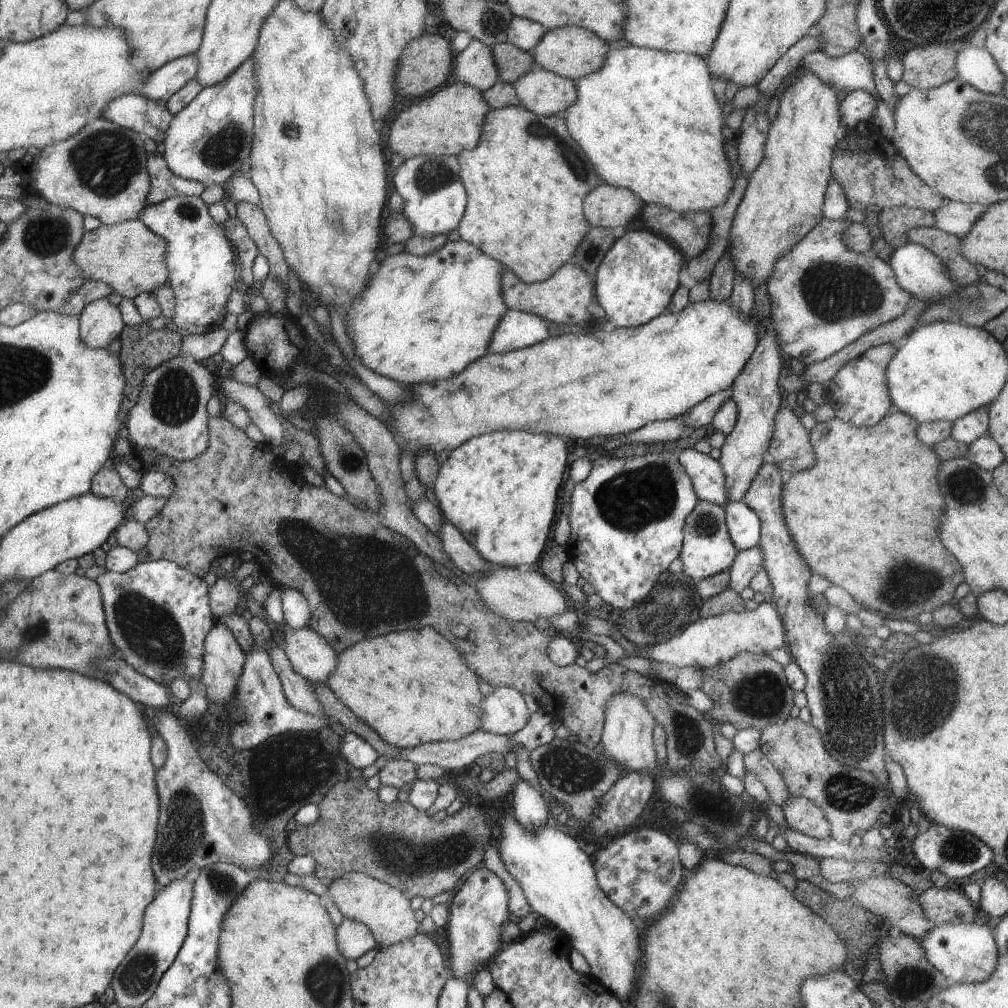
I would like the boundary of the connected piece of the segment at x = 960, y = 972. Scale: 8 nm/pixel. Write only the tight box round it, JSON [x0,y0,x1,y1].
[920,923,999,983]

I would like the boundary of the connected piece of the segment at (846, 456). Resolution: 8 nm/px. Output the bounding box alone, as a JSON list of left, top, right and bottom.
[783,411,966,620]

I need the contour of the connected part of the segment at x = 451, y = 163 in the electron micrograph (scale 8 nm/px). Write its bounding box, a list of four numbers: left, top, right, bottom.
[394,155,469,236]

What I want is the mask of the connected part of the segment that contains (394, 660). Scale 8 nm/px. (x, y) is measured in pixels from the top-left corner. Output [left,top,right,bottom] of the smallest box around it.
[328,628,482,749]

